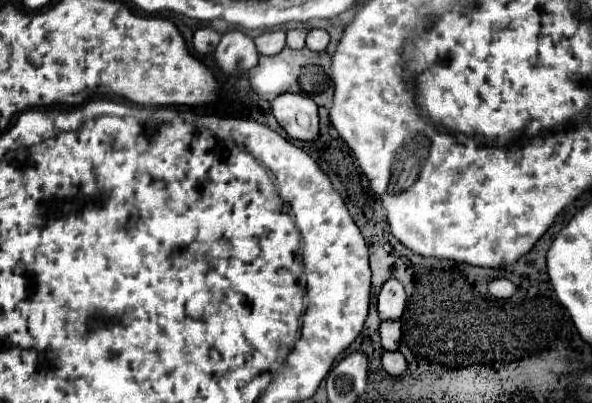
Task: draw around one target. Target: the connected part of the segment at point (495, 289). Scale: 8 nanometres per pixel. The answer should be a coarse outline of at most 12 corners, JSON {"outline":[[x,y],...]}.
{"outline":[[500,278],[488,284],[488,292],[498,300],[514,296],[516,286]]}

